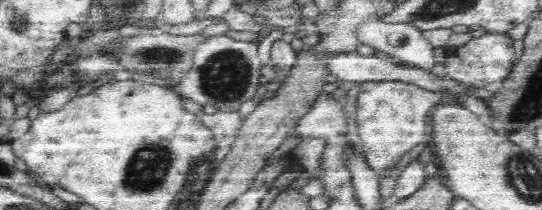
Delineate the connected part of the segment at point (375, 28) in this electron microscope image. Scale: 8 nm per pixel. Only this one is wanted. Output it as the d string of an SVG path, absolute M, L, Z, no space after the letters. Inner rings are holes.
M380 18L370 19L358 27L360 43L383 51L385 57L398 59L409 67L431 71L436 65L434 48L426 41L423 31L409 23L383 23Z

